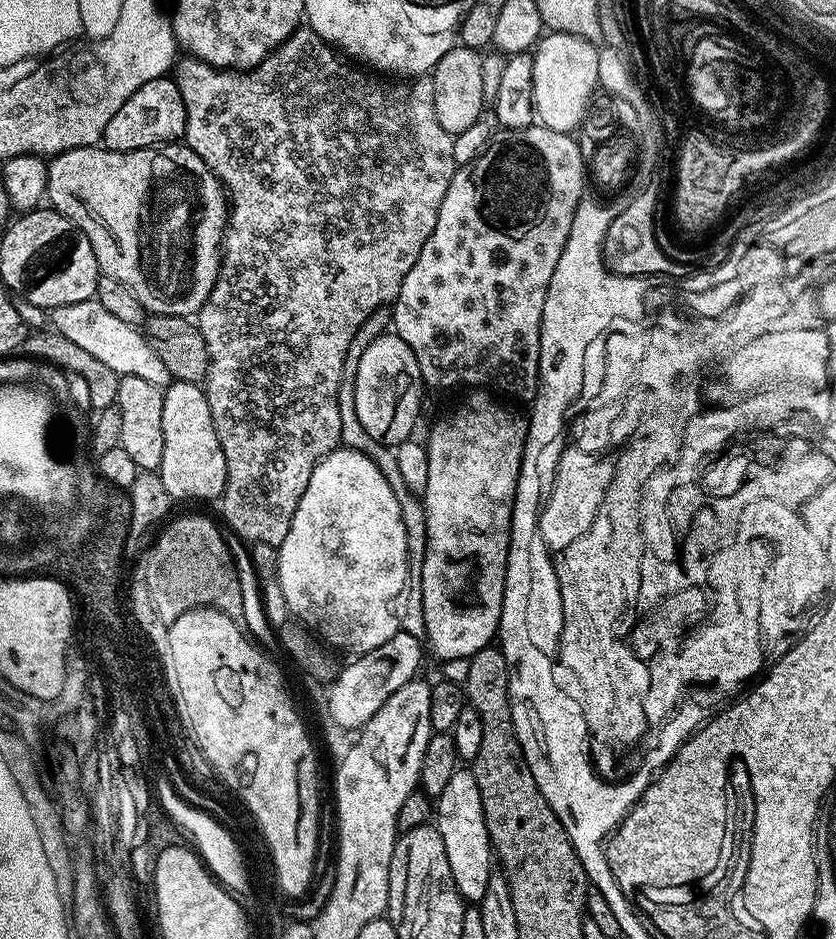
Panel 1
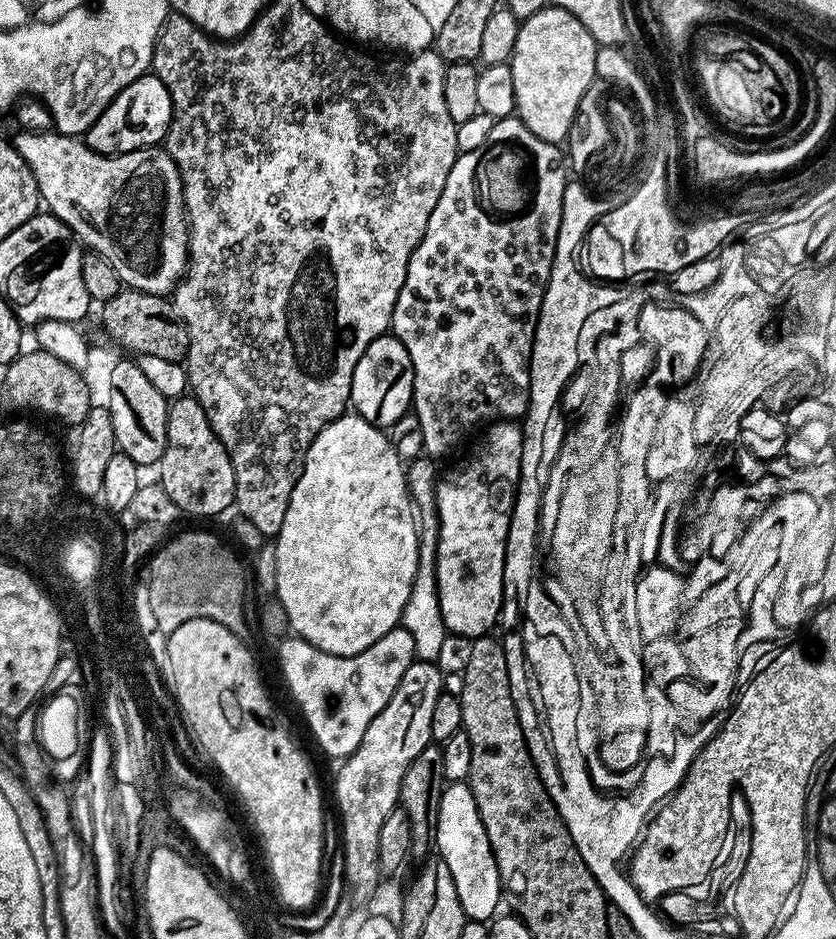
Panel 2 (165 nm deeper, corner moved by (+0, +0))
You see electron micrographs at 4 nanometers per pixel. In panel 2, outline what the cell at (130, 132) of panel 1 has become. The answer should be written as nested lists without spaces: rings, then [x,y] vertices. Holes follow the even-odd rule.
[[[145,74],[126,86],[121,93],[118,93],[109,102],[106,110],[102,110],[100,117],[88,127],[88,131],[84,133],[82,139],[95,152],[101,152],[107,156],[117,156],[119,152],[133,152],[139,148],[151,148],[159,145],[167,137],[170,125],[172,125],[172,99],[170,98],[170,90],[166,90],[162,78],[158,78],[154,74]]]

